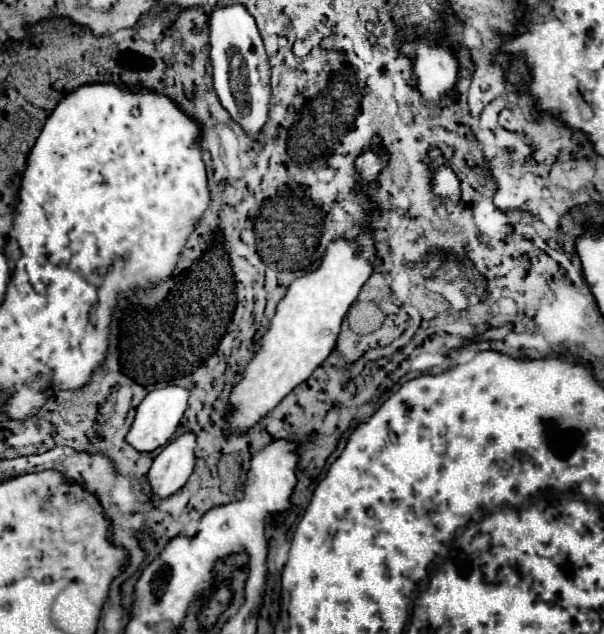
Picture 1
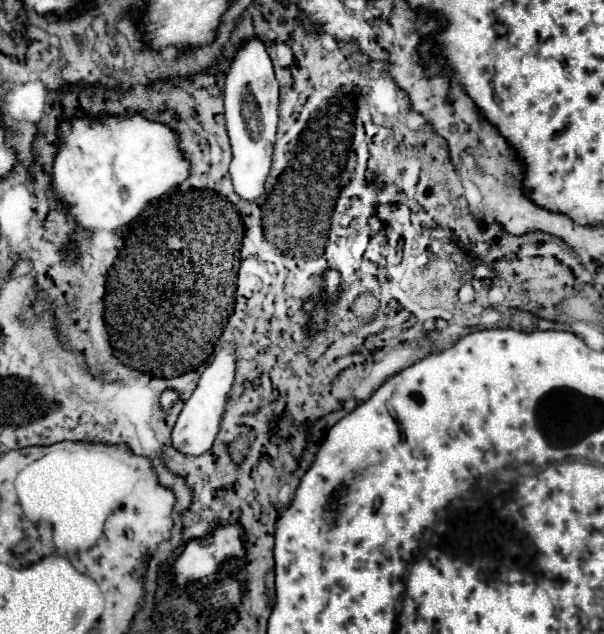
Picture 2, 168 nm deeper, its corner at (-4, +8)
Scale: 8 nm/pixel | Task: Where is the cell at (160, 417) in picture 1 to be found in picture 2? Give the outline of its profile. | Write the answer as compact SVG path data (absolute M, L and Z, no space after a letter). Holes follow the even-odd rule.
M164 389L162 393L160 393L160 407L164 409L164 411L168 411L170 407L174 407L174 403L180 399L180 393L178 391L174 391L174 389Z

